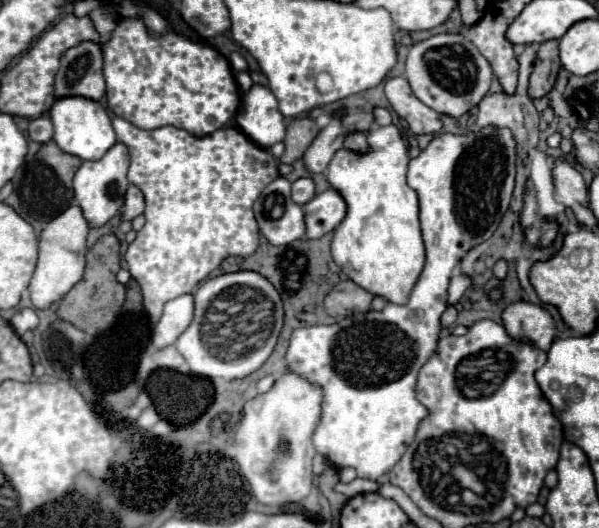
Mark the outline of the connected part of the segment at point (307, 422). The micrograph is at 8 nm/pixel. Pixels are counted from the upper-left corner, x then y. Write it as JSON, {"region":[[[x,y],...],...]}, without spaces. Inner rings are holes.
{"region":[[[286,371],[270,391],[244,403],[242,419],[236,429],[236,461],[250,483],[250,493],[270,507],[302,501],[312,489],[312,459],[316,447],[312,435],[322,415],[322,389],[306,383],[294,371]],[[286,443],[286,451],[280,445]]]}

